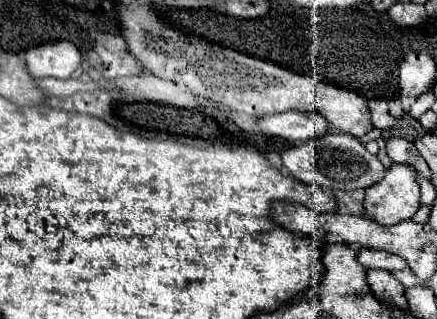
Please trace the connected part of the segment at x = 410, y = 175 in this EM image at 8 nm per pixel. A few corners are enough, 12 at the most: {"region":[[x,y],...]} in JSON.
{"region":[[394,162],[366,190],[366,218],[384,226],[420,208],[418,172]]}

